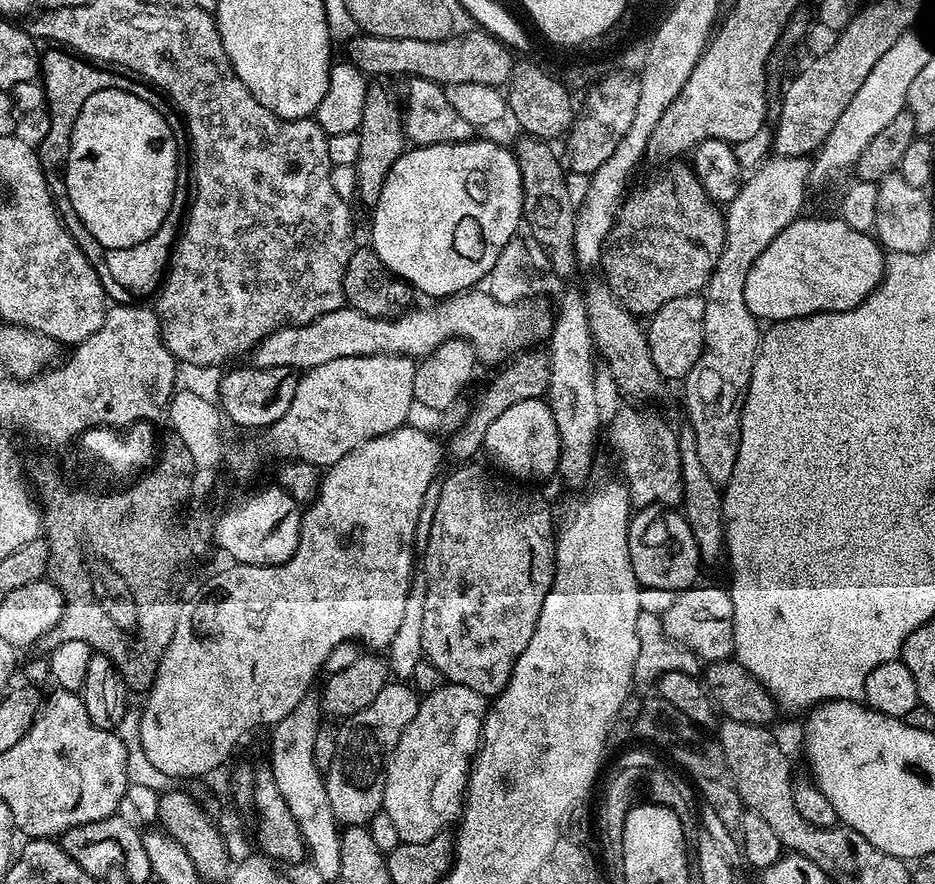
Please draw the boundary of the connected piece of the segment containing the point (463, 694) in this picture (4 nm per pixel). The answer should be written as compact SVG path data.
M441 683L438 690L420 700L418 714L406 725L398 738L398 746L388 763L384 806L382 811L394 822L401 843L426 843L443 833L447 824L459 817L464 806L470 765L480 746L482 721L486 715L486 698L461 684Z

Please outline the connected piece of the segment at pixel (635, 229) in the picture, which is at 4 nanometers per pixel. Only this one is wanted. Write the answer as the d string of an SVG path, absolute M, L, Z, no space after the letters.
M672 162L665 172L645 182L623 197L615 224L604 245L602 255L603 279L616 293L616 299L627 312L637 318L651 318L658 309L666 306L670 298L695 296L708 287L708 280L716 268L724 244L725 213L702 190L696 171L687 163Z

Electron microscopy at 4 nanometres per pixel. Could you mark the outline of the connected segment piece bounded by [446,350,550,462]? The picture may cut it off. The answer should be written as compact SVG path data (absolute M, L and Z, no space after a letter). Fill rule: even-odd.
M524 350L519 353L506 368L501 367L496 377L492 380L492 385L485 390L480 401L468 412L468 417L460 424L460 429L446 440L446 452L456 459L456 462L468 462L477 451L481 451L486 430L502 410L510 410L523 400L539 400L547 393L548 383L550 382L550 362L548 361L547 351L544 350ZM540 351L540 352L536 352ZM504 368L504 369L503 369Z

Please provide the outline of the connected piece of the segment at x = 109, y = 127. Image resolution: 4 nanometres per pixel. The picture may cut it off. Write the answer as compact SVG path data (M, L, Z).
M107 88L82 102L64 171L74 214L82 218L82 226L105 250L146 242L162 226L174 198L176 164L180 161L178 139L158 108L131 92L128 88Z

